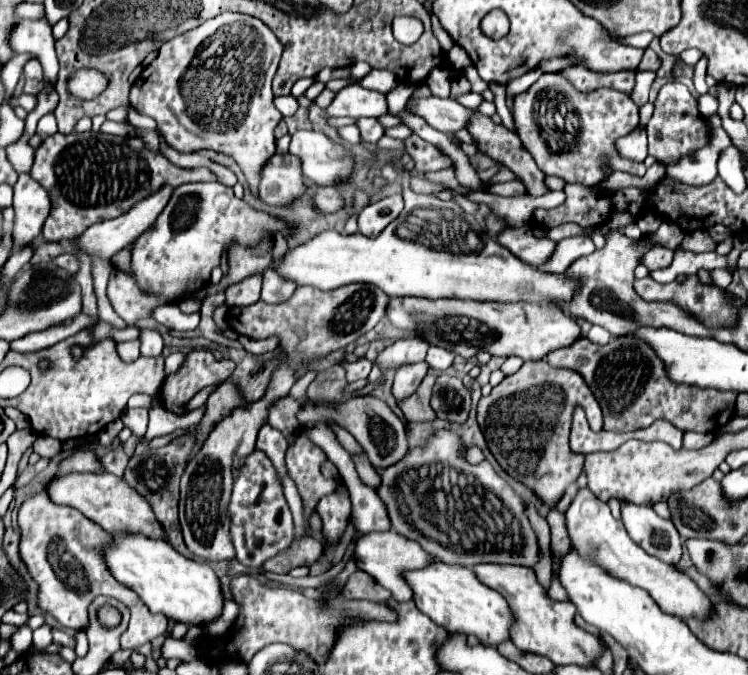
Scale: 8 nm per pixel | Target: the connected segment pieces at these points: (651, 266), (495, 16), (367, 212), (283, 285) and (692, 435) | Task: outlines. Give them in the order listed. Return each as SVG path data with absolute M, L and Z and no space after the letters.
M654 248L650 250L642 264L648 268L648 270L658 270L658 268L668 268L672 264L672 250L666 250L666 248Z
M500 9L491 11L490 16L486 16L486 20L482 22L482 30L486 30L490 38L504 36L508 33L509 27L508 17Z
M400 194L368 204L358 215L358 231L368 238L378 236L402 212L402 208L404 208L404 200Z
M268 268L264 272L264 284L262 284L262 300L268 304L280 304L286 302L296 290L296 284L292 280L282 278L276 270Z
M684 432L684 448L688 450L698 450L704 448L714 440L714 434L698 434L698 432Z

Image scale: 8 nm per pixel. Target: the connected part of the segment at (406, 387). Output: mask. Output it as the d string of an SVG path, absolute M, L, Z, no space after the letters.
M416 362L416 364L404 364L396 370L394 376L394 386L392 386L392 394L396 400L404 400L408 398L412 392L416 392L418 384L422 382L422 376L426 376L428 372L428 364L426 362Z

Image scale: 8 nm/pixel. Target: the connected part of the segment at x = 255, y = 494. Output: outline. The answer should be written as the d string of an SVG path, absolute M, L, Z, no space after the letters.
M254 450L250 456L246 456L244 466L236 476L228 510L232 518L232 540L236 548L236 560L242 566L260 570L268 558L274 558L278 552L284 552L294 540L292 514L278 482L276 470L268 456L260 450Z

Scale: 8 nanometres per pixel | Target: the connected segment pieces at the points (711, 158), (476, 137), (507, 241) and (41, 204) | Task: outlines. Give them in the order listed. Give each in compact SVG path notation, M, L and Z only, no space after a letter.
M716 128L714 134L710 134L710 144L698 148L690 158L684 158L676 164L668 164L666 174L690 186L710 184L718 174L716 170L718 156L728 146L730 146L730 138L724 132L724 128Z
M474 112L474 114L470 116L470 120L468 120L468 124L466 124L466 130L470 132L470 136L472 136L472 140L474 140L476 148L478 148L478 152L484 154L484 156L490 156L492 160L496 160L496 162L500 162L502 166L510 168L510 170L524 182L526 190L528 190L532 196L542 196L542 194L546 192L546 186L544 186L544 172L536 168L534 158L522 148L522 142L514 136L512 130L508 130L506 126L494 124L488 116L482 116L480 112Z
M528 224L520 228L506 228L496 240L506 250L510 250L516 258L520 258L524 264L530 264L530 266L544 264L556 248L556 242L546 238L536 238Z
M20 174L14 186L14 246L30 246L40 236L42 224L50 214L48 192L28 174Z

